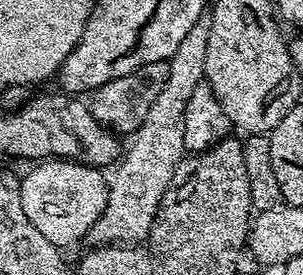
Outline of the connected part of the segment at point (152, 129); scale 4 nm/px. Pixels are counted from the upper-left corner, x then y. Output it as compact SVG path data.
M203 18L191 26L173 57L168 60L169 77L159 98L155 98L151 110L147 110L147 118L143 118L136 132L132 133L130 140L133 141L127 144L119 163L112 169L113 176L111 172L108 177L107 206L95 226L89 228L87 240L90 245L117 246L122 242L141 242L148 237L163 194L179 162L187 155L183 142L183 110L187 110L187 102L195 86L205 79L208 37L209 21Z

